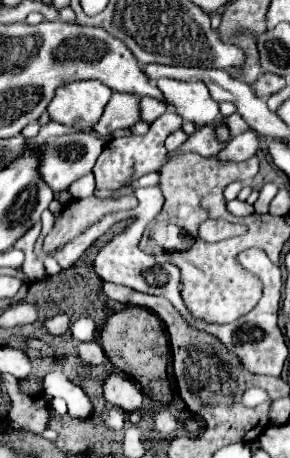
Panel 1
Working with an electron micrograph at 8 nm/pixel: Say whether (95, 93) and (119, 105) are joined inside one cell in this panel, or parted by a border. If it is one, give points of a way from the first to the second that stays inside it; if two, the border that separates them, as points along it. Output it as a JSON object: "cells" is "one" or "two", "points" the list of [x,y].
{"cells":"two","points":[[93,130],[95,125],[100,121],[100,118],[102,117],[105,107],[108,105],[108,102],[110,101],[113,92]]}

